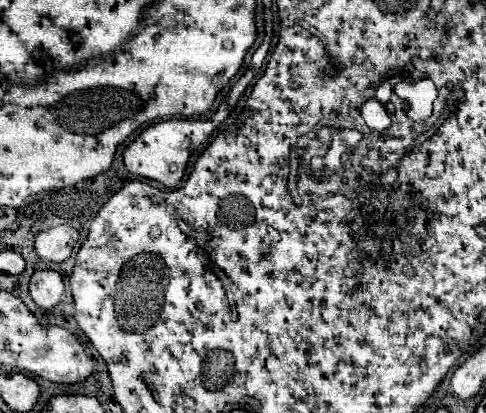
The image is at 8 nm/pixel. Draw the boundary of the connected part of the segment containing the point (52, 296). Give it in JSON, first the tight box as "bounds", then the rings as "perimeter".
{"bounds":[30,271,64,309],"perimeter":[[[34,271],[30,277],[30,297],[42,309],[52,309],[64,293],[64,281],[58,271]]]}

